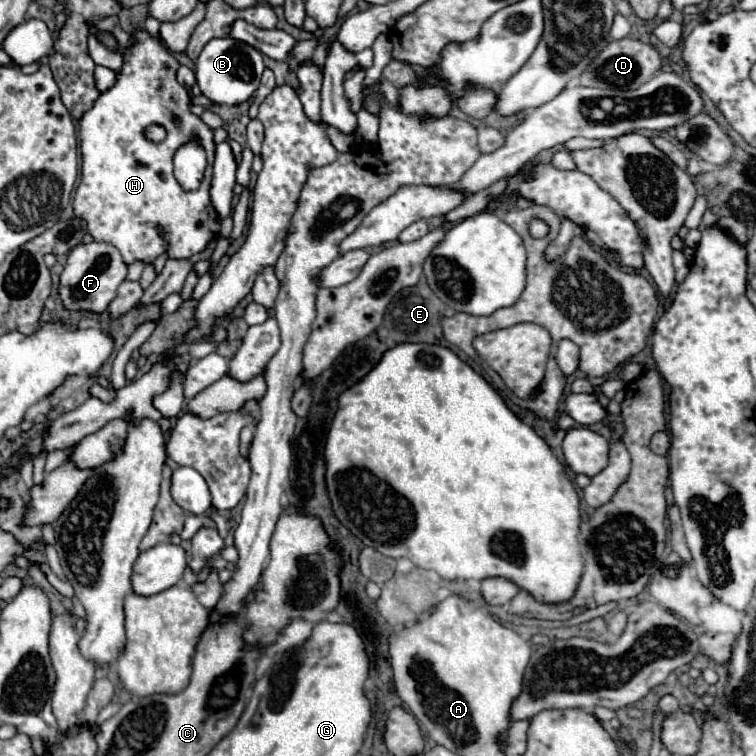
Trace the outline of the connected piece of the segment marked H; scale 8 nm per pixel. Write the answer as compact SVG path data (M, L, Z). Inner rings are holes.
M137 31L135 41L123 57L125 65L117 73L115 85L101 93L93 109L81 117L83 165L73 209L77 219L87 221L87 233L95 241L115 245L121 251L125 265L135 261L149 265L163 253L169 259L189 259L219 233L221 219L209 197L215 157L213 131L189 113L189 93L175 79L179 67L175 57L147 31ZM173 103L185 103L183 125L173 123ZM151 125L165 127L165 141L155 143L145 137L145 129ZM189 139L195 139L207 153L205 177L197 191L181 191L173 175L173 155Z

